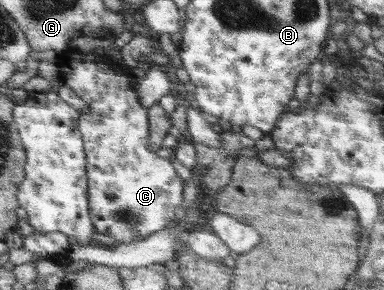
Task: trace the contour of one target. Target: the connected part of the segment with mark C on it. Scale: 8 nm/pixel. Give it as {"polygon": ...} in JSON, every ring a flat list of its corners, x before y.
{"polygon":[[71,48,57,53,55,64,61,83,69,86,89,108,87,113,79,115,79,131,86,156,89,213,94,228,100,234,115,238,116,244,140,242,158,230,165,230,182,202,183,180,176,175,174,166,168,164,168,159,152,154,148,148,149,110,139,99,137,81,133,81,130,67,116,64,105,55,94,54,94,51,83,53]]}

